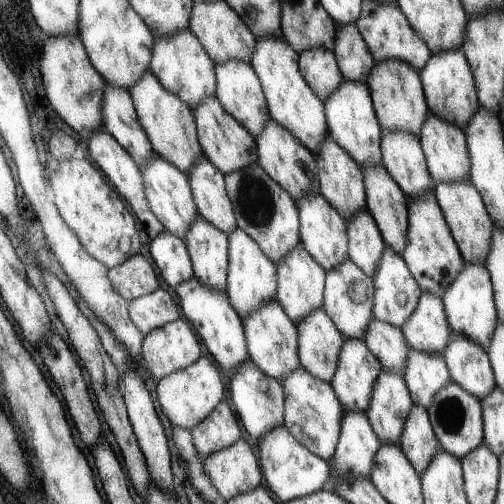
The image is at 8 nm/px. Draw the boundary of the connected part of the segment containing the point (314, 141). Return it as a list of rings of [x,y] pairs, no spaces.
[[[283,37],[258,38],[257,50],[251,60],[252,68],[262,81],[271,118],[288,129],[314,156],[329,131],[325,102],[316,96],[303,73],[299,71],[299,53]]]

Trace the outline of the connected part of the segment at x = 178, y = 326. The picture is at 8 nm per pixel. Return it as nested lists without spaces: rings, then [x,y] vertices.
[[[180,317],[148,333],[143,340],[143,364],[156,381],[189,367],[200,354],[196,334]]]

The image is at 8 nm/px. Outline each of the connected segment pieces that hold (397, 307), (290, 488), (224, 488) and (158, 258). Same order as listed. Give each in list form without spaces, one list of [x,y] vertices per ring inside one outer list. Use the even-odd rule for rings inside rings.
[[[385,246],[383,258],[379,264],[377,274],[372,277],[375,285],[374,296],[374,318],[379,321],[402,328],[403,324],[411,318],[416,307],[419,306],[419,300],[423,294],[415,276],[412,276],[410,266],[397,252],[391,247]]]
[[[284,424],[275,427],[268,435],[256,442],[260,451],[261,464],[268,488],[276,493],[282,502],[290,503],[294,499],[324,490],[329,479],[330,464],[316,456],[307,446],[300,444]]]
[[[240,437],[229,447],[209,454],[203,464],[225,500],[251,491],[262,482],[261,464],[258,464],[246,437]]]
[[[165,228],[150,242],[150,254],[159,265],[160,276],[164,277],[166,284],[176,288],[180,283],[193,278],[194,262],[191,260],[186,240]]]

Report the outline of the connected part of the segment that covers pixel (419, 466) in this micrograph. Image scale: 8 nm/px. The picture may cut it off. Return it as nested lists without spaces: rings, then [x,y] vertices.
[[[415,402],[405,423],[400,444],[407,459],[422,477],[441,447],[427,410]]]

